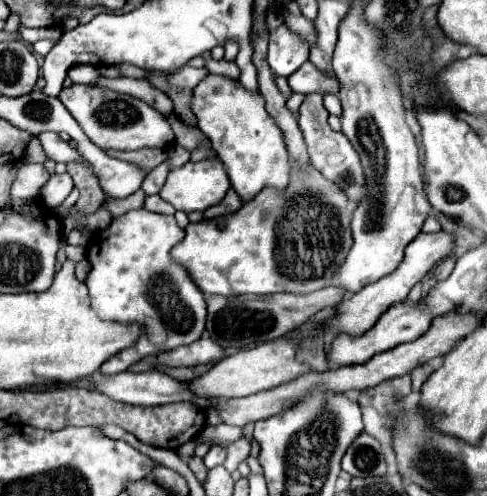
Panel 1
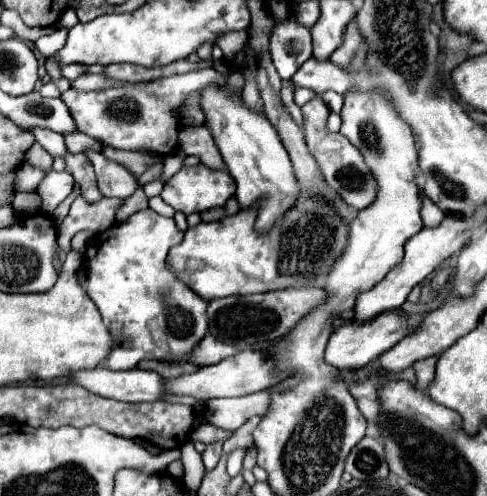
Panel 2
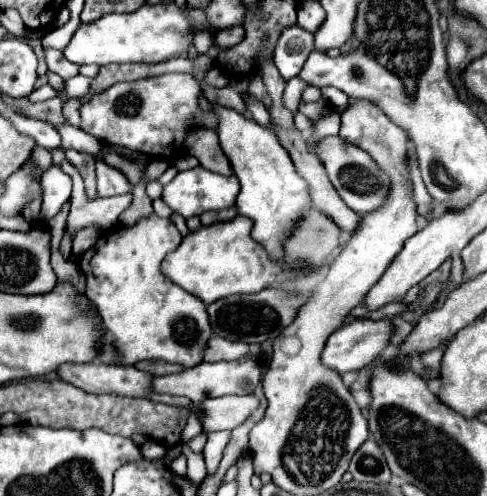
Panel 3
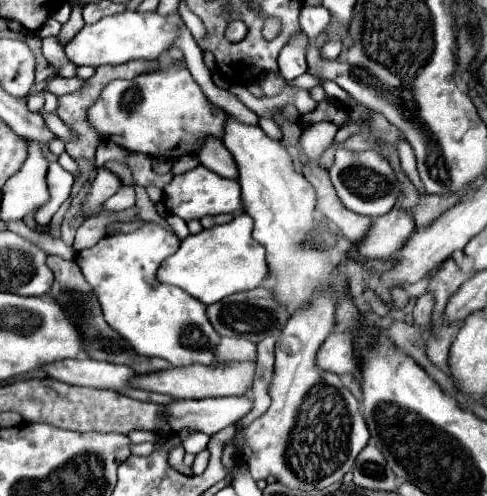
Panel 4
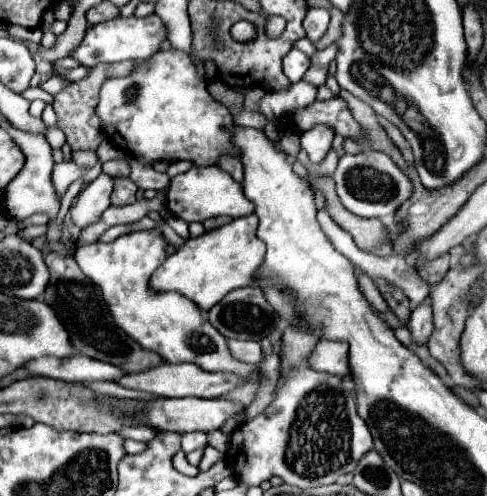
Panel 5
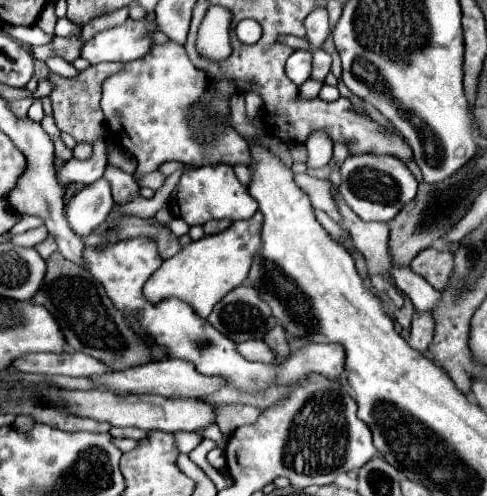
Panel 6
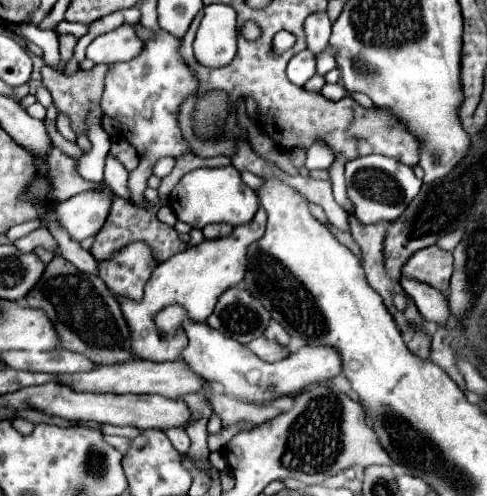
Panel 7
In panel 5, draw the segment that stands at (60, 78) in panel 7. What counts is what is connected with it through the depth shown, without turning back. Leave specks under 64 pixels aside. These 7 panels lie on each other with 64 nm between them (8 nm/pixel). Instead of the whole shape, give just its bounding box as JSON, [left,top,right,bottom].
[54,62,136,152]

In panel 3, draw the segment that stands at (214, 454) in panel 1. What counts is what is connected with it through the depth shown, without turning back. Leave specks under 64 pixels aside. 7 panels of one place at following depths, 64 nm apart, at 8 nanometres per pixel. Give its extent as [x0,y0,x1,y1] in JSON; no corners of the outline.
[203,432,230,475]

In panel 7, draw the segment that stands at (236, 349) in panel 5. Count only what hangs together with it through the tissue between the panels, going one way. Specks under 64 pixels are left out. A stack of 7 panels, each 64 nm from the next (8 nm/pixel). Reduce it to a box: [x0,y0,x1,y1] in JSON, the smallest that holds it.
[246,336,290,362]

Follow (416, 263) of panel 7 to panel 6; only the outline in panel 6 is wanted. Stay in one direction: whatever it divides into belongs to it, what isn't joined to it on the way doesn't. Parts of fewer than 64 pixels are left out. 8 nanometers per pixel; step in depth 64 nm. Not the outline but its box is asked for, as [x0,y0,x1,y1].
[410,248,454,290]

